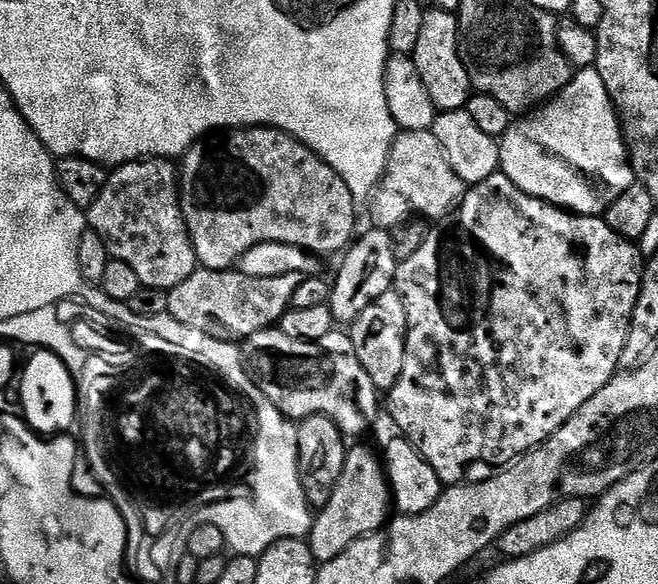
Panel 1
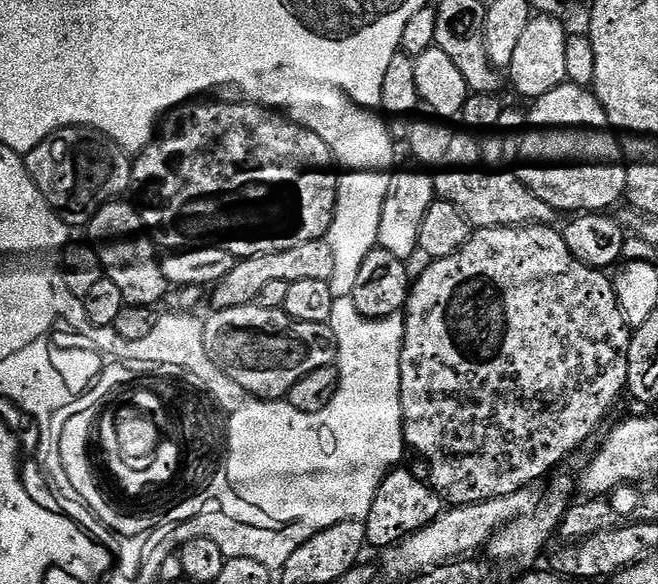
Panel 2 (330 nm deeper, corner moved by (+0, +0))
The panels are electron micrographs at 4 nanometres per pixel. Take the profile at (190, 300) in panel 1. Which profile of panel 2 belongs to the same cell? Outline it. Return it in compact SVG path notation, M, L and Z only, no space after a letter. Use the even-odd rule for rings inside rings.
M327 239L314 242L302 242L302 246L294 246L294 250L282 250L274 254L249 256L237 259L234 270L226 274L217 284L211 285L210 304L215 311L230 310L238 306L256 303L258 294L269 282L294 282L317 281L328 282L334 274L334 254L330 251Z

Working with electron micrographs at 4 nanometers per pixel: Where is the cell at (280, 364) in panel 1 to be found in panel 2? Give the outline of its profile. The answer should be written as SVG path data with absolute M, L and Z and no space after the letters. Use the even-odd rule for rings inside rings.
M247 304L221 312L213 311L212 317L204 320L204 349L221 372L225 372L231 380L238 382L250 396L259 396L269 402L280 402L288 395L288 391L306 374L314 374L314 370L331 368L337 363L336 339L327 324L314 322L298 322L292 320L283 310L278 308L261 308L259 304Z

